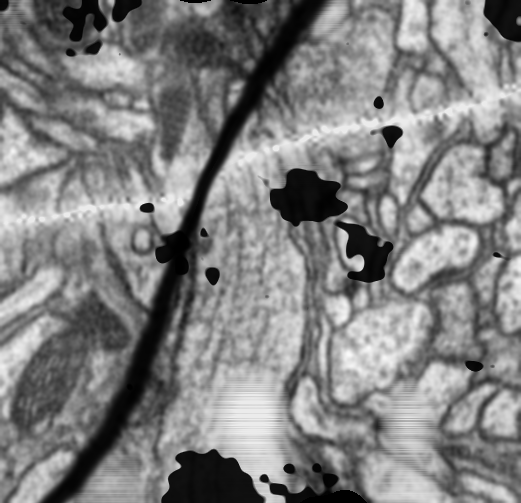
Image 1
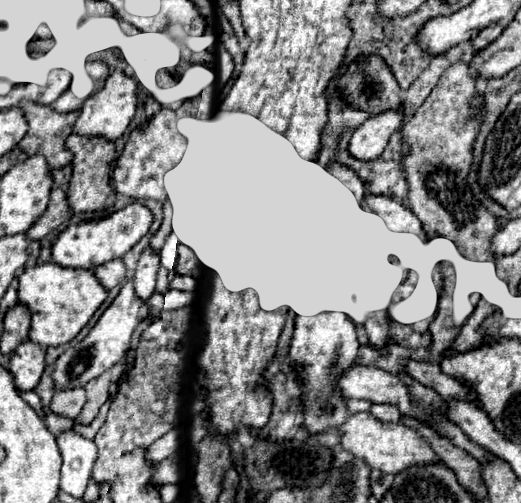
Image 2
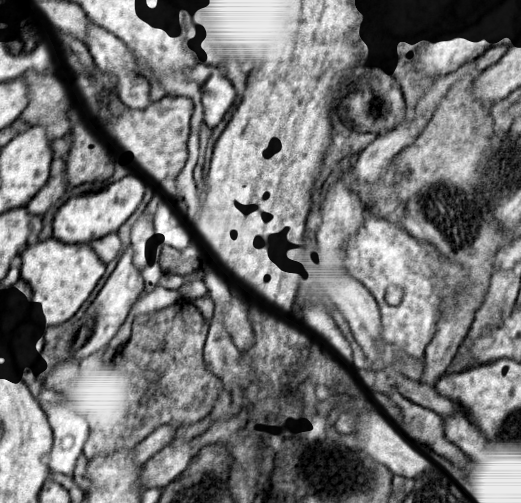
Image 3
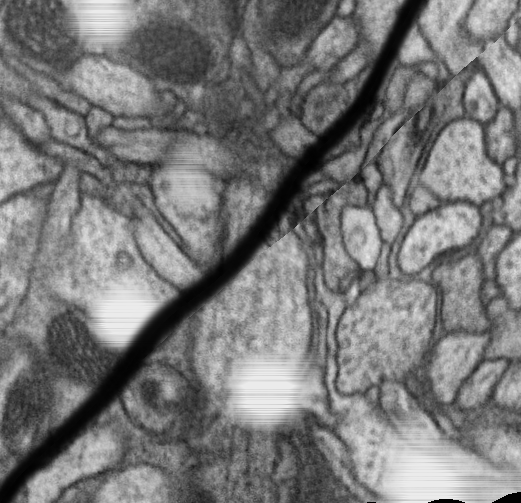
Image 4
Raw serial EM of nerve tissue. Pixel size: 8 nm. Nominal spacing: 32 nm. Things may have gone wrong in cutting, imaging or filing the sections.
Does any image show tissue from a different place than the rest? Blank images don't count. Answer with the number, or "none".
none

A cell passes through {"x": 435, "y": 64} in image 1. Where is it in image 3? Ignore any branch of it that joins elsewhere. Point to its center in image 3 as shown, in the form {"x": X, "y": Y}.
{"x": 46, "y": 396}

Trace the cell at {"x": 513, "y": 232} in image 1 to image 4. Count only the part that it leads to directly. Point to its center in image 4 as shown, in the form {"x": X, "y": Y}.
{"x": 520, "y": 207}

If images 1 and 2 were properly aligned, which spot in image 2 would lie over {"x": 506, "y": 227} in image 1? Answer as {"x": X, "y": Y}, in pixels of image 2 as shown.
{"x": 24, "y": 259}

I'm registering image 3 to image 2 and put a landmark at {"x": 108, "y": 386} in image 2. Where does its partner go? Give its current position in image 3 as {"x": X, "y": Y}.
{"x": 103, "y": 362}

